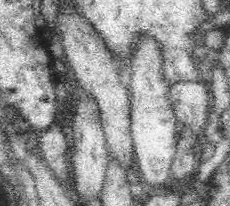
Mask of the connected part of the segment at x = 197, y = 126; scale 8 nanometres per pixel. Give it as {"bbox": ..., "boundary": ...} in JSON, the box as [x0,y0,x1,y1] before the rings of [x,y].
{"bbox":[170,81,211,144],"boundary":[[[181,81],[170,83],[170,103],[175,118],[185,128],[197,134],[200,144],[206,140],[204,131],[211,109],[209,85],[200,81]]]}

